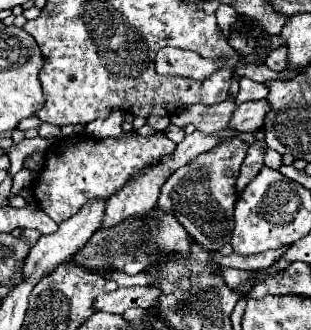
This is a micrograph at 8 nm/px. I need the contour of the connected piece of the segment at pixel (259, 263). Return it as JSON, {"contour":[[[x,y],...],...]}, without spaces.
{"contour":[[[286,247],[276,249],[276,251],[266,251],[266,253],[256,253],[256,255],[238,255],[232,253],[230,257],[224,257],[222,253],[212,253],[210,261],[220,265],[220,267],[234,267],[234,269],[252,269],[252,271],[260,271],[270,267],[276,259],[280,259],[280,255],[286,251]]]}

